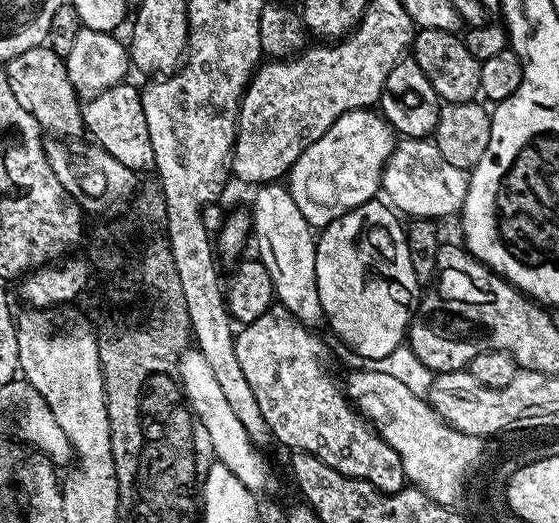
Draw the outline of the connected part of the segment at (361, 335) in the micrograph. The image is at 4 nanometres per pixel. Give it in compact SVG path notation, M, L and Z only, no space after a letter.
M374 198L363 206L343 214L341 219L320 229L316 237L315 278L324 319L333 332L362 361L386 358L406 343L409 324L423 299L423 286L415 278L407 246L407 228L400 224L398 213L388 203Z

